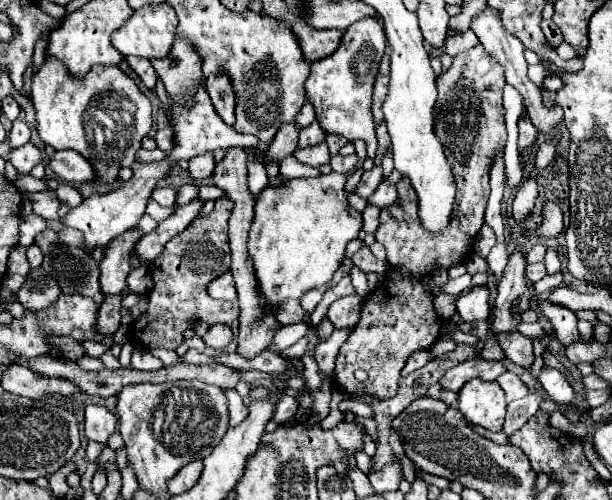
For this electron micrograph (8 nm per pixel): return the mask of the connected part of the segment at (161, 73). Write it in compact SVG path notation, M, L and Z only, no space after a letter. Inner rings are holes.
M175 40L169 56L151 60L151 64L153 64L157 76L161 78L161 82L165 84L165 90L177 102L181 102L183 94L193 90L203 80L201 58L193 50L193 46L189 46L183 40L179 40L179 42Z

